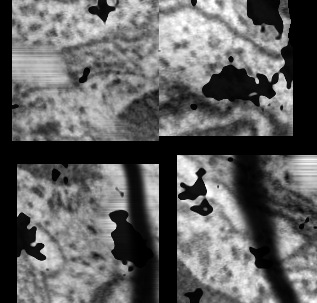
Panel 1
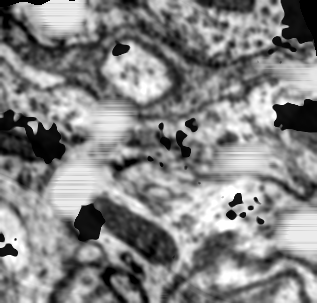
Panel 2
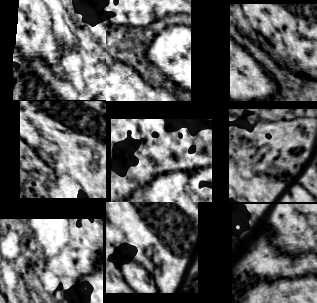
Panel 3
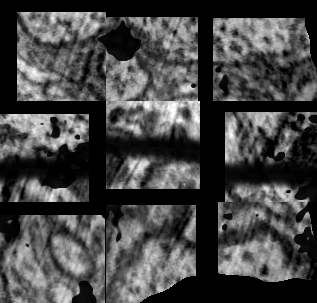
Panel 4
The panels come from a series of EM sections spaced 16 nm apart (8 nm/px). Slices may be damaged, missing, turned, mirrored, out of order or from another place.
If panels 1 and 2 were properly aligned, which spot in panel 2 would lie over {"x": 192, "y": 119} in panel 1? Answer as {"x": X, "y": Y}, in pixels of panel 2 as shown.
{"x": 229, "y": 280}

